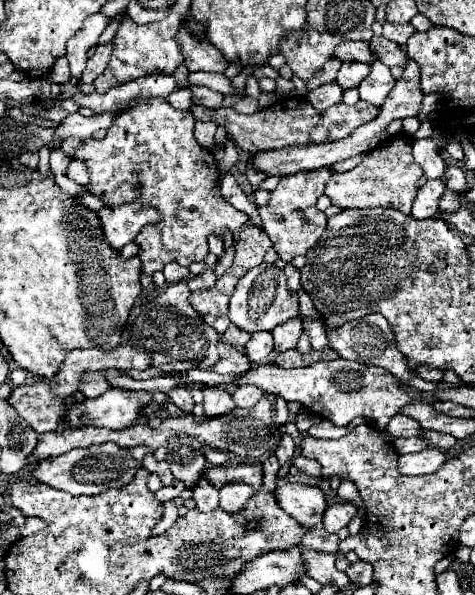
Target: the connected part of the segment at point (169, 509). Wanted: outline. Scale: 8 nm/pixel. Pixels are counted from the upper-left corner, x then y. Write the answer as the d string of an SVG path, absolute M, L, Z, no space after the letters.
M165 501L165 503L163 503L163 507L165 507L163 519L155 525L153 535L161 535L161 533L165 533L165 531L175 523L175 519L177 519L177 505L175 505L173 501Z

